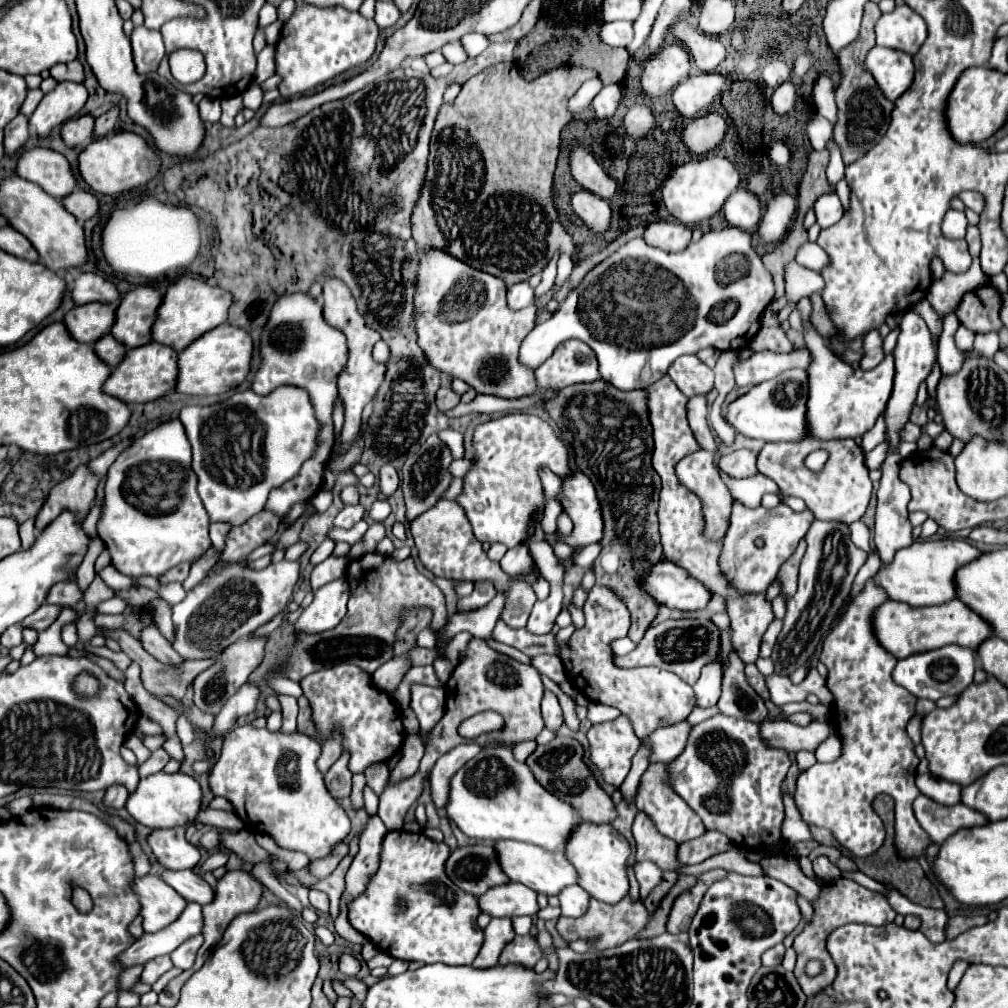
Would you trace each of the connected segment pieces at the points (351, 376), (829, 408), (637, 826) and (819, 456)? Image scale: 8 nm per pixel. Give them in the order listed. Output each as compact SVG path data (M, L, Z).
M326 278L326 282L324 282L324 310L322 312L324 312L324 320L330 326L334 326L336 330L344 332L344 336L348 340L348 360L346 360L346 366L342 368L342 372L338 376L338 396L344 400L344 408L346 408L344 428L342 428L340 440L342 442L352 442L360 432L362 408L374 398L380 384L384 382L386 366L378 364L372 358L372 348L378 340L382 340L382 336L374 328L368 328L368 324L364 322L364 318L356 310L356 302L354 302L350 290L336 278L332 278L332 280Z
M804 298L798 304L798 312L804 324L804 342L812 354L812 364L808 368L810 392L808 392L808 428L812 438L830 440L830 438L856 438L866 434L886 410L886 404L892 394L894 380L894 360L888 354L874 370L854 370L850 364L842 362L826 348L826 340L818 334L810 322L812 304Z
M638 812L634 818L632 834L636 840L636 860L638 862L642 860L654 862L660 870L682 868L678 860L678 844L674 840L668 840L666 836L660 836L652 820L648 820L648 816L642 816L642 812Z
M816 450L816 452L812 452L812 454L806 458L806 466L808 466L812 472L818 472L820 468L824 468L826 458L828 458L828 452Z

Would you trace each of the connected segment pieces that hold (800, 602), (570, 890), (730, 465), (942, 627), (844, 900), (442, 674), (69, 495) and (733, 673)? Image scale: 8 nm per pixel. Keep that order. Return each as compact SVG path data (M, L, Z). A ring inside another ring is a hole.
M814 520L806 534L806 554L800 564L798 574L798 590L788 600L788 610L784 616L784 628L778 634L778 640L774 644L772 662L774 672L780 676L792 674L802 662L810 660L814 654L820 638L826 634L830 622L834 620L836 612L844 604L850 586L856 578L856 572L866 562L868 554L860 548L856 548L850 540L850 528L840 522L822 522Z
M568 886L560 892L560 910L568 918L580 918L588 910L590 896L580 886Z
M734 450L720 458L720 468L734 478L756 474L756 454L752 450Z
M888 600L874 612L874 632L878 642L898 658L908 658L912 654L936 650L948 644L964 646L976 652L976 648L980 648L980 644L992 636L992 628L988 628L988 624L984 624L976 612L964 608L960 600L922 608L912 608L908 604L896 604L894 600Z
M838 878L834 882L826 882L826 886L822 888L820 896L816 900L810 902L812 908L814 908L814 916L812 920L804 926L804 930L796 936L794 940L794 950L798 954L798 962L796 962L796 968L794 968L794 974L804 990L806 996L812 996L816 992L820 992L822 988L826 988L834 976L836 976L836 966L826 950L826 936L844 926L844 924L850 924L850 922L858 922L858 924L872 924L872 926L884 926L884 924L890 924L894 922L896 918L896 910L888 904L886 896L880 894L880 892L872 892L860 884L856 884L854 880L848 880L848 878ZM810 960L820 960L822 962L822 972L818 976L808 976L806 974L806 964Z
M438 658L433 664L434 670L436 670L436 676L442 684L448 682L448 676L452 674L452 664L444 658Z
M80 466L72 476L68 476L50 490L44 508L36 516L36 530L42 532L56 516L66 510L72 512L78 522L84 522L96 498L96 486L98 480L90 474L88 466Z
M730 652L730 662L726 664L728 670L724 672L722 680L722 696L718 700L718 710L726 716L744 718L750 722L762 722L768 718L768 710L764 706L764 700L754 692L754 688L744 678L744 664L736 656L736 652Z

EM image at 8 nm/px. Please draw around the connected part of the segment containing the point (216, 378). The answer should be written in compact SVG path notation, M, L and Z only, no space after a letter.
M222 324L214 330L210 330L208 334L200 336L196 342L192 342L186 350L182 350L178 354L180 376L178 376L176 392L192 394L192 396L224 394L224 392L240 386L246 380L246 376L250 372L252 356L254 356L254 342L252 342L250 334L242 328Z

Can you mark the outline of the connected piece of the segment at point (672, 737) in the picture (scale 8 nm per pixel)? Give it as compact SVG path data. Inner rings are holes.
M686 722L656 728L656 732L648 734L648 738L642 740L642 742L648 742L650 750L652 750L648 756L648 762L656 764L656 762L674 760L684 750L688 732L690 732L690 724L686 724Z

